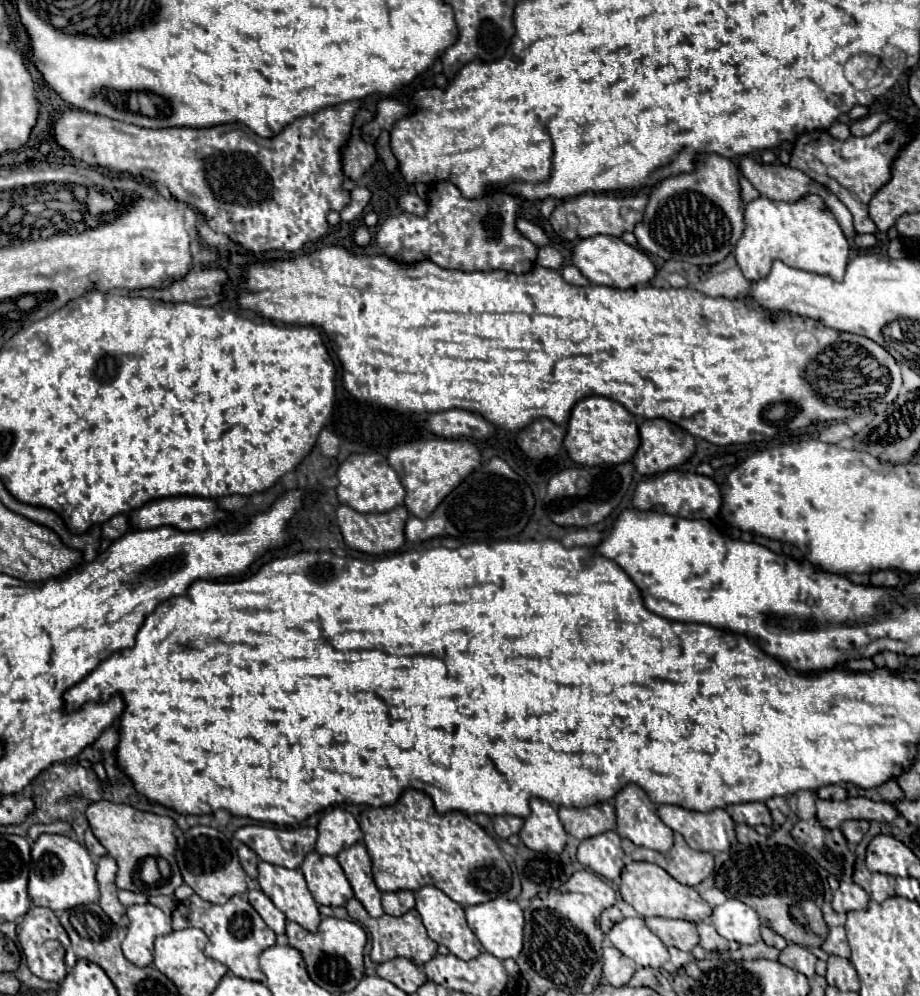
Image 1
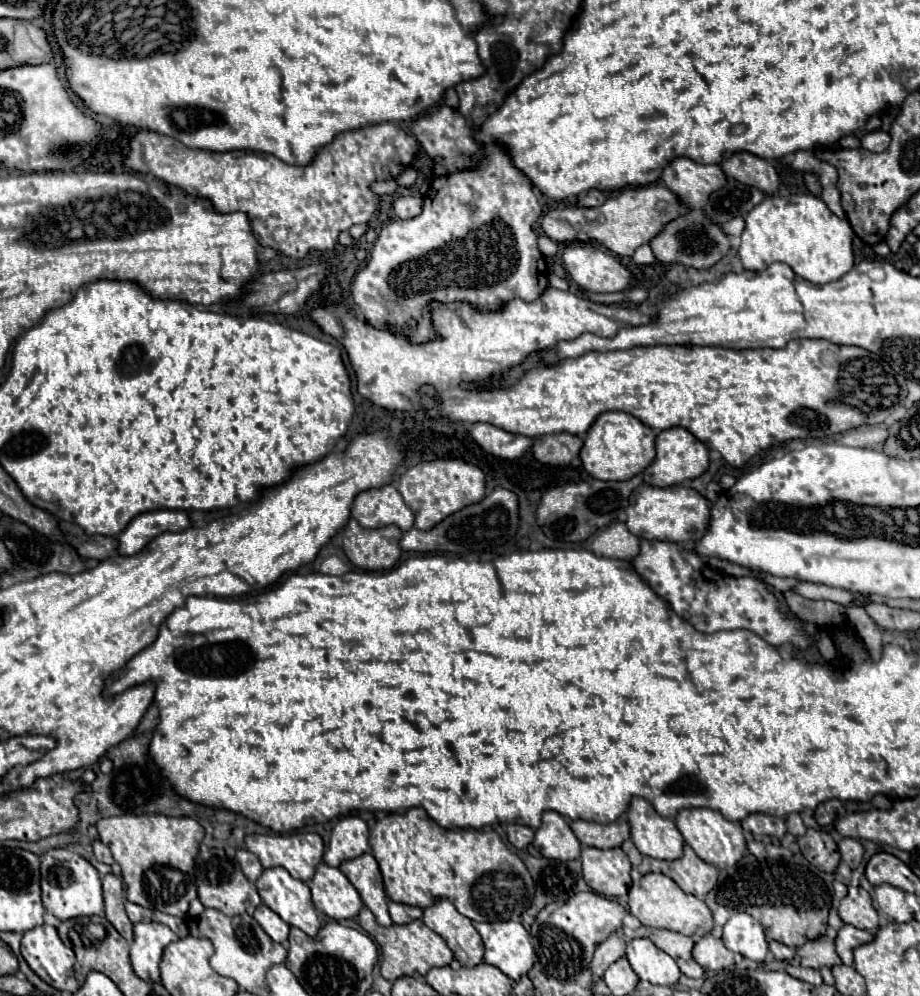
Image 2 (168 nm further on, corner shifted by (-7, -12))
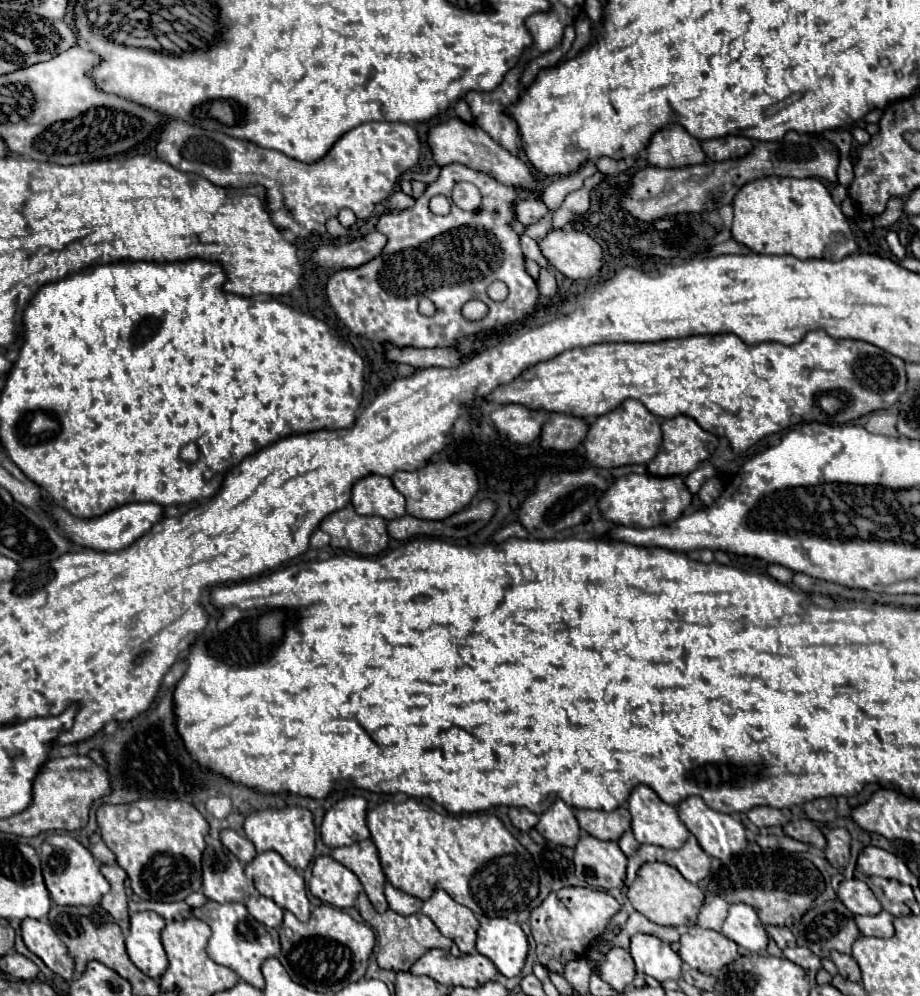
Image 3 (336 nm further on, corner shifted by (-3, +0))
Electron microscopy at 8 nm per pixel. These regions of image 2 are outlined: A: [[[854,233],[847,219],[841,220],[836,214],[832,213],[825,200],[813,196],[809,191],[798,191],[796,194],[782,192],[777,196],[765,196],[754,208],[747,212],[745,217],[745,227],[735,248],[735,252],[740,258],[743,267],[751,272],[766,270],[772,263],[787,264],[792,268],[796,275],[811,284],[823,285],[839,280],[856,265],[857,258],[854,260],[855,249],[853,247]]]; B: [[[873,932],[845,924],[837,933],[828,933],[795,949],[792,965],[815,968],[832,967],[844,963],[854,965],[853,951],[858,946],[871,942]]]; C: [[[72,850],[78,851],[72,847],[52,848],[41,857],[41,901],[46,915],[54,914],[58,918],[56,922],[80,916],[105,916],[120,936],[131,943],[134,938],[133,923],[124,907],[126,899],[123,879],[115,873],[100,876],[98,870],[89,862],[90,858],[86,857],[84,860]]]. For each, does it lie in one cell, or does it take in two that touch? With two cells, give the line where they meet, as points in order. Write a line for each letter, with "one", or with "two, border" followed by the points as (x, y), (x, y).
A: one
B: two, border (833, 935), (834, 951), (842, 962)
C: two, border (101, 876), (100, 883), (104, 915)

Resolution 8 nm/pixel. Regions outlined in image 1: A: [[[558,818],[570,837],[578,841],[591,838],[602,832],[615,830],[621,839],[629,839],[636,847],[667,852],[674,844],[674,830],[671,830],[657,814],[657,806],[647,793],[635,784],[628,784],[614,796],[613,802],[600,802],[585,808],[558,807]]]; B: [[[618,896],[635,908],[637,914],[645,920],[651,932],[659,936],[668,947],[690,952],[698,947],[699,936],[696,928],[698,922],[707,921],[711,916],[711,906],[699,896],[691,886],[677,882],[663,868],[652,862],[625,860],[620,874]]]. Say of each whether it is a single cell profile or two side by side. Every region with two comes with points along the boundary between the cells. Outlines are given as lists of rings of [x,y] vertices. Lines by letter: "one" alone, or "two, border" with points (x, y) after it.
A: two, border (613, 802), (615, 816), (615, 829)
B: two, border (644, 919), (648, 916), (660, 916), (684, 919), (695, 925)

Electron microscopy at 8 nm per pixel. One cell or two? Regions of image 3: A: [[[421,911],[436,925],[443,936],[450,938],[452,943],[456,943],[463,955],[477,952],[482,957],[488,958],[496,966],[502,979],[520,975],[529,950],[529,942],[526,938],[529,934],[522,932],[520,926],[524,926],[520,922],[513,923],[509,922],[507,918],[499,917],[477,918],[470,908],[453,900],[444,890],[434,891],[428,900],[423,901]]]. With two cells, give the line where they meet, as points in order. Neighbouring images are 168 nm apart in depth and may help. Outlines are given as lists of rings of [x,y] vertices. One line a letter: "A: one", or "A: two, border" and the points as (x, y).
A: two, border (478, 918), (479, 925), (475, 933), (474, 945), (476, 951)

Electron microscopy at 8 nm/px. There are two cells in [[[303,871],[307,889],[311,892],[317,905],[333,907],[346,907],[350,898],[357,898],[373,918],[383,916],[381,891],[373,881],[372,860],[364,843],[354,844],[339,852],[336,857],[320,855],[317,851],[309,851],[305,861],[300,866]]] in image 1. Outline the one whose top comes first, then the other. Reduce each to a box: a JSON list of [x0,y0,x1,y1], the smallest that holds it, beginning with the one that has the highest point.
[[337,843,383,918],[300,851,354,907]]

